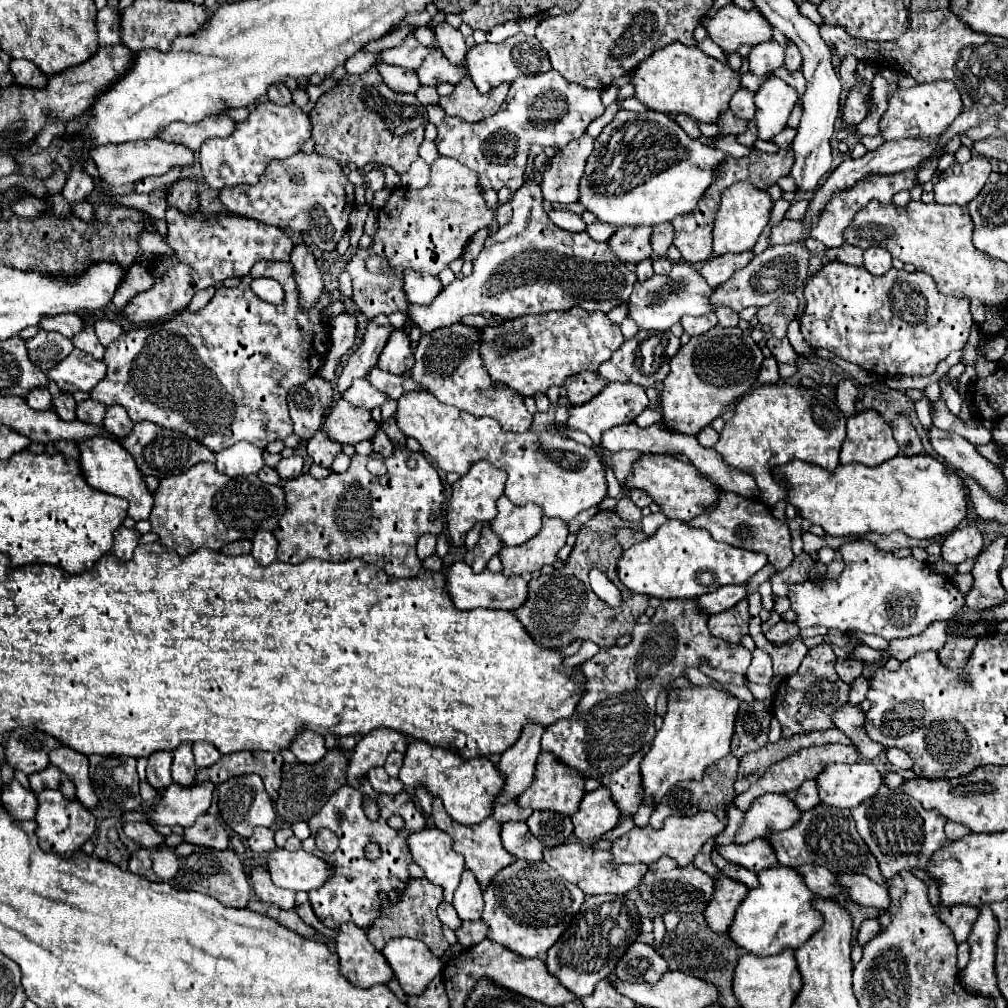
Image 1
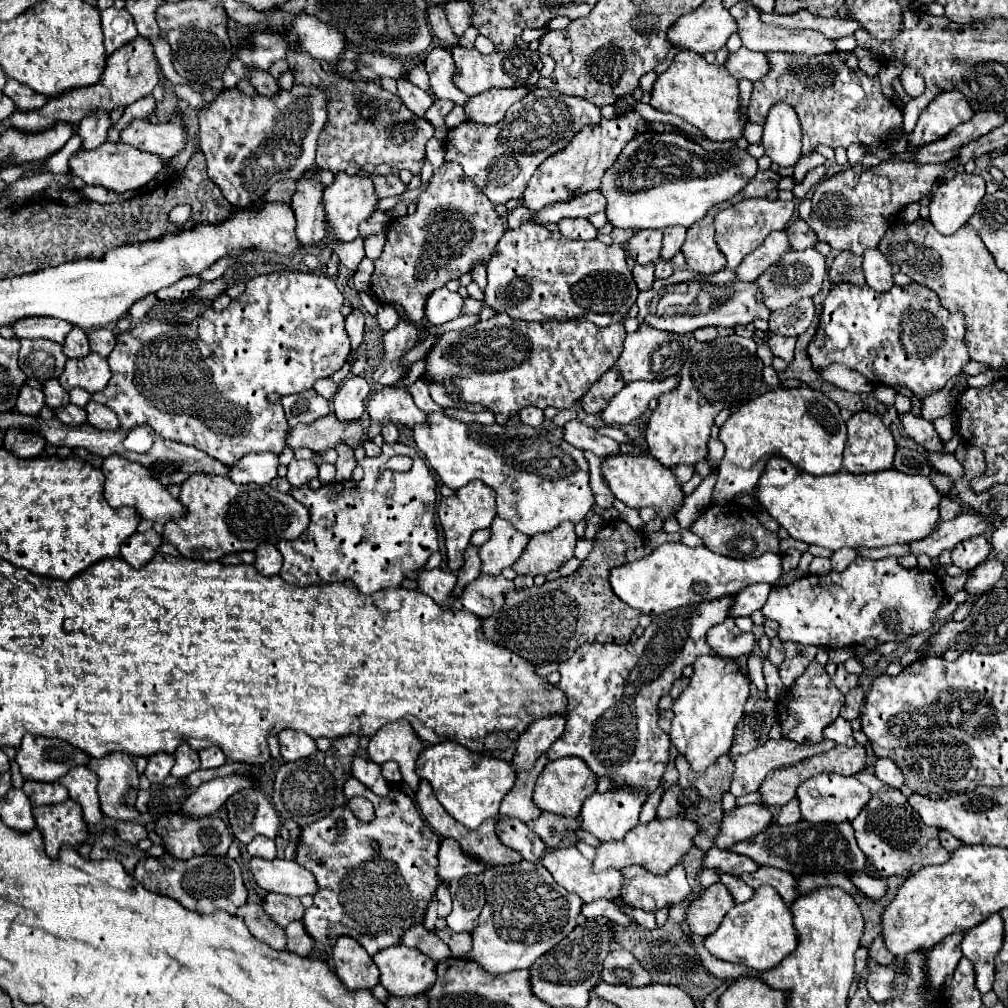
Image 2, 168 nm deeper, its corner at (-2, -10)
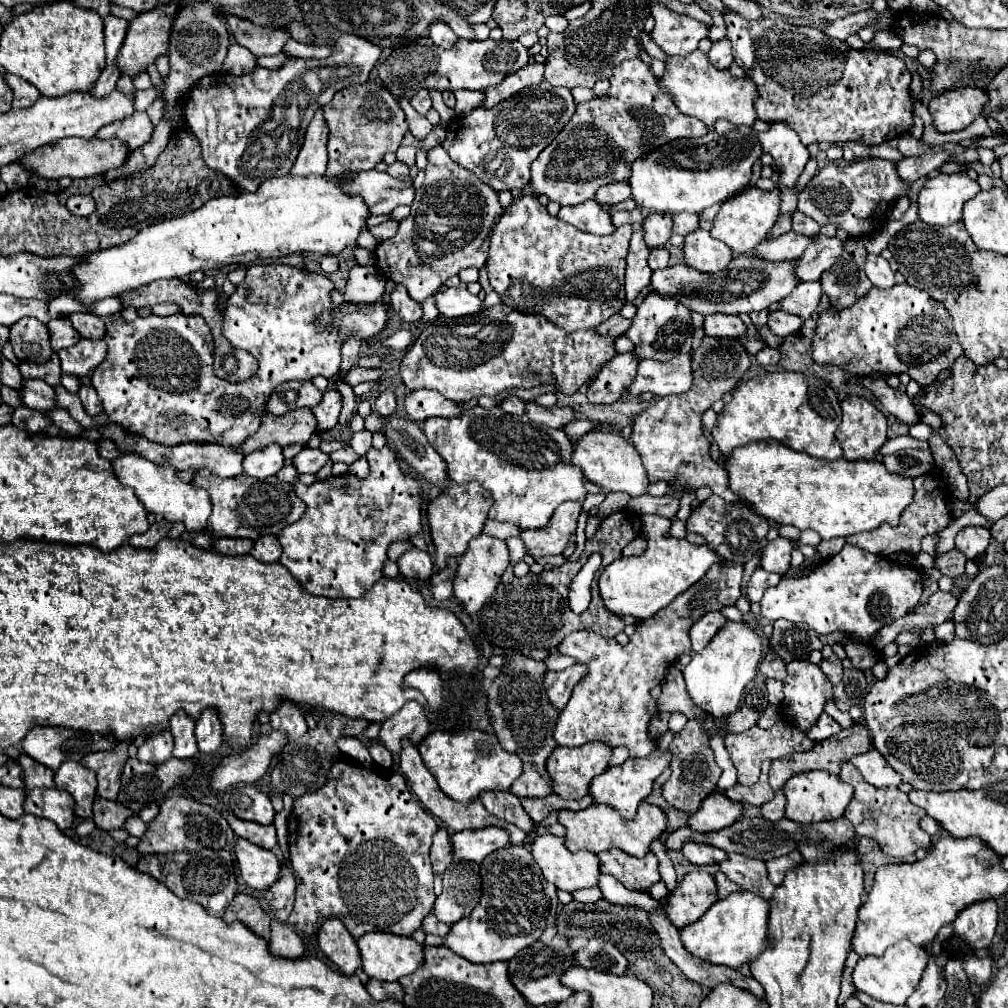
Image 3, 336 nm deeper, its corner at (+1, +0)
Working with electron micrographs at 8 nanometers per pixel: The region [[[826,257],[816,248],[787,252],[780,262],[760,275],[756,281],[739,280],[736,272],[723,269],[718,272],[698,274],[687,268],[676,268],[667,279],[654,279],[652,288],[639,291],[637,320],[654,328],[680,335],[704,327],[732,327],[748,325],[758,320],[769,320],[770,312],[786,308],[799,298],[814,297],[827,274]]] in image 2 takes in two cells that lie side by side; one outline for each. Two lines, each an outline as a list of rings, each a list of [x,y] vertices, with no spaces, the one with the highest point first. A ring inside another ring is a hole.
[[[815,247],[787,252],[785,256],[781,257],[780,262],[770,266],[755,281],[760,287],[759,298],[770,311],[775,311],[790,306],[799,298],[814,297],[820,292],[822,282],[824,282],[827,274],[826,257],[823,256],[823,253],[818,252]]]
[[[676,268],[667,279],[654,279],[652,288],[639,291],[637,320],[654,328],[680,335],[704,327],[732,327],[748,325],[758,320],[769,320],[770,310],[759,298],[758,283],[739,280],[736,272],[723,269],[718,272],[698,274],[687,268]]]

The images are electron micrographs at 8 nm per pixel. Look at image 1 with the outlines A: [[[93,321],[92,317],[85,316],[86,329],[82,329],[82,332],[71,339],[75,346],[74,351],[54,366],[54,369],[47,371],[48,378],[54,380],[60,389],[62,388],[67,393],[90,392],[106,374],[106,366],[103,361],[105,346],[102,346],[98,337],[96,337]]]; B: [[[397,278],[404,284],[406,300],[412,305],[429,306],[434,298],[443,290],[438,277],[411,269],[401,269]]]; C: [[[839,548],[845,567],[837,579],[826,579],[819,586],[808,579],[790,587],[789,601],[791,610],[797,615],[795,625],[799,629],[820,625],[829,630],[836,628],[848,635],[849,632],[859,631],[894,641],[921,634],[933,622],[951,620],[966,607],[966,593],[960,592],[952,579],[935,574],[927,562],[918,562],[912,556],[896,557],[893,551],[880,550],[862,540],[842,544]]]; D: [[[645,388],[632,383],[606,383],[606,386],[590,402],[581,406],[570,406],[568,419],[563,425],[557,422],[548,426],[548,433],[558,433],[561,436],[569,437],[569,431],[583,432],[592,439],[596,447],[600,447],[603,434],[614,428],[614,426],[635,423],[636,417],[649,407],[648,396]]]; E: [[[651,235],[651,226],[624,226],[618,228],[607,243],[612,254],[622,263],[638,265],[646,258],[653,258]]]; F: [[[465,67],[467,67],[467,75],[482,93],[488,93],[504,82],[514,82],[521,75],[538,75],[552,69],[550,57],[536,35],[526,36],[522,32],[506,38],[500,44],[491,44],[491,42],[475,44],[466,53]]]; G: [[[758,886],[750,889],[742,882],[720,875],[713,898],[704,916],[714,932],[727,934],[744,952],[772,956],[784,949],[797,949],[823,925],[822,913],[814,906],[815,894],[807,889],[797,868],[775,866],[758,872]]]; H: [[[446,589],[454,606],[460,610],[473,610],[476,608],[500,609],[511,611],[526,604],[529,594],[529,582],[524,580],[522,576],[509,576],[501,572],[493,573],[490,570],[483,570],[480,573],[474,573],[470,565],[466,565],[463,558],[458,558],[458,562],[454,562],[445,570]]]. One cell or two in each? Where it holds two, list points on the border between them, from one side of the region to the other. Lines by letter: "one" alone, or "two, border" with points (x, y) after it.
A: two, border (75, 349), (79, 348), (93, 357), (102, 360)
B: one
C: one
D: one
E: one
F: one
G: two, border (750, 889), (735, 909), (733, 919), (726, 931), (727, 933)
H: one

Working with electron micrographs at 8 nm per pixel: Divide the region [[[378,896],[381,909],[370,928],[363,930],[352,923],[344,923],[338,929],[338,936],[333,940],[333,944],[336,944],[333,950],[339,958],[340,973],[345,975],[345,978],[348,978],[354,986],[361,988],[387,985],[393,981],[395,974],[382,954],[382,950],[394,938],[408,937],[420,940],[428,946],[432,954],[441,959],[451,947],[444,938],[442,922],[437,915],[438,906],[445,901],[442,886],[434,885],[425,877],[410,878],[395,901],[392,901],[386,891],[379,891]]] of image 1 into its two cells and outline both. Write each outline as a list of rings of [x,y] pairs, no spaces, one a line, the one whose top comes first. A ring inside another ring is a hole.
[[[410,878],[407,886],[398,893],[397,899],[392,901],[390,895],[386,891],[379,891],[379,900],[381,909],[376,921],[370,928],[366,929],[368,941],[378,951],[382,951],[386,944],[394,938],[408,937],[420,940],[432,954],[443,958],[450,949],[442,932],[442,922],[437,915],[437,908],[445,901],[443,896],[443,888],[440,885],[434,885],[428,878]]]
[[[344,923],[333,940],[337,953],[340,973],[354,986],[361,988],[387,985],[395,974],[382,951],[368,941],[366,930],[352,923]]]

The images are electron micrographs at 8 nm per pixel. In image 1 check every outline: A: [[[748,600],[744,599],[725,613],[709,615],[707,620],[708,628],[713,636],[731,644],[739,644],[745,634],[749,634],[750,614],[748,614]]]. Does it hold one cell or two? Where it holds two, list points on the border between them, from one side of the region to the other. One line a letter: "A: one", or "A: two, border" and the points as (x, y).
A: one

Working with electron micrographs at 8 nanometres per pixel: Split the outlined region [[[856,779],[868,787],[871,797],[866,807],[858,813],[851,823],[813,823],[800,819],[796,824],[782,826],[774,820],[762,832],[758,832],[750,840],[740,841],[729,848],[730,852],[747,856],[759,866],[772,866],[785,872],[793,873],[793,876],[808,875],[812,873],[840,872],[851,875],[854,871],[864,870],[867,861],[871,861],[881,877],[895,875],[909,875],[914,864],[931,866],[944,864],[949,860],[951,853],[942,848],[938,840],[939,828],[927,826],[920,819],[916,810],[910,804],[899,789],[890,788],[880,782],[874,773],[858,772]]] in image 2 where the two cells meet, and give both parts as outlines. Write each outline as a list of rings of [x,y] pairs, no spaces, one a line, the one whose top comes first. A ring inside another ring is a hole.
[[[858,772],[856,779],[868,787],[871,797],[866,807],[851,822],[858,847],[867,861],[871,861],[881,877],[909,875],[914,864],[931,866],[944,864],[951,853],[942,848],[938,840],[939,828],[927,826],[899,789],[880,782],[874,773]]]
[[[800,819],[796,824],[782,826],[774,820],[762,832],[758,832],[750,840],[740,841],[729,848],[730,852],[747,856],[759,866],[772,866],[785,872],[793,873],[793,876],[808,875],[812,873],[840,872],[851,875],[854,871],[864,870],[867,867],[867,858],[858,847],[851,823],[813,823]]]

